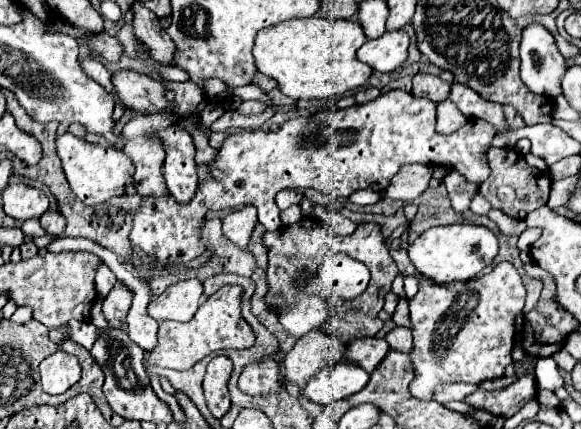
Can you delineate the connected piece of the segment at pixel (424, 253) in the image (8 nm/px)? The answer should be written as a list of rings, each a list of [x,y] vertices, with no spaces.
[[[446,224],[428,228],[420,234],[408,248],[410,262],[416,270],[424,276],[434,280],[436,284],[450,284],[450,282],[468,282],[476,278],[498,254],[498,238],[486,226],[476,224]]]

